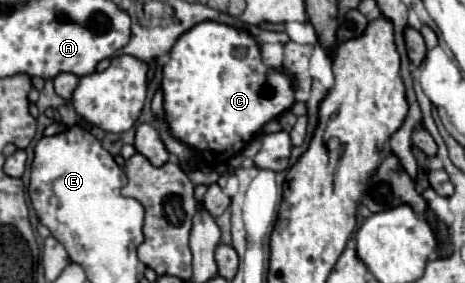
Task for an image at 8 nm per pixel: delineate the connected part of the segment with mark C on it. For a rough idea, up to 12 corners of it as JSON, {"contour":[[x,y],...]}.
{"contour":[[204,20],[162,66],[170,134],[240,154],[294,104],[246,30]]}

